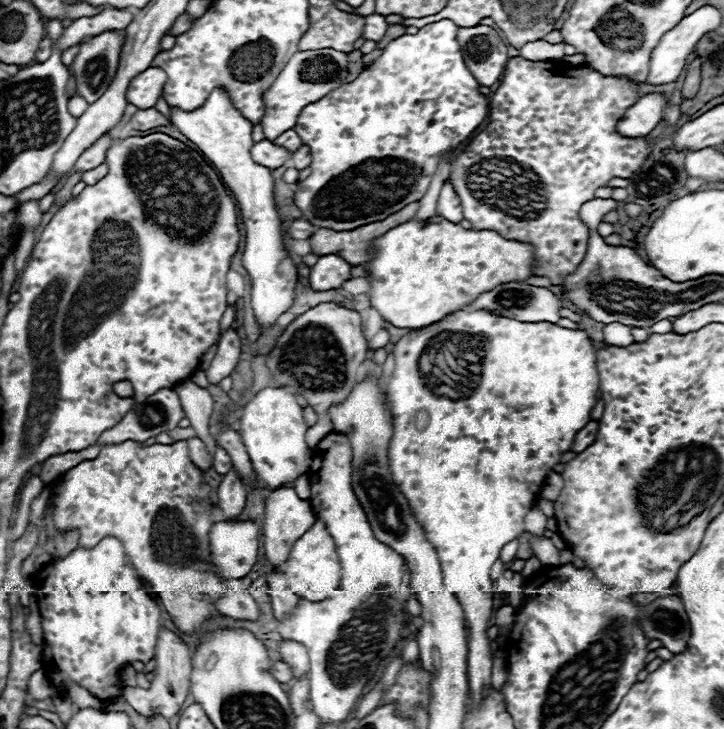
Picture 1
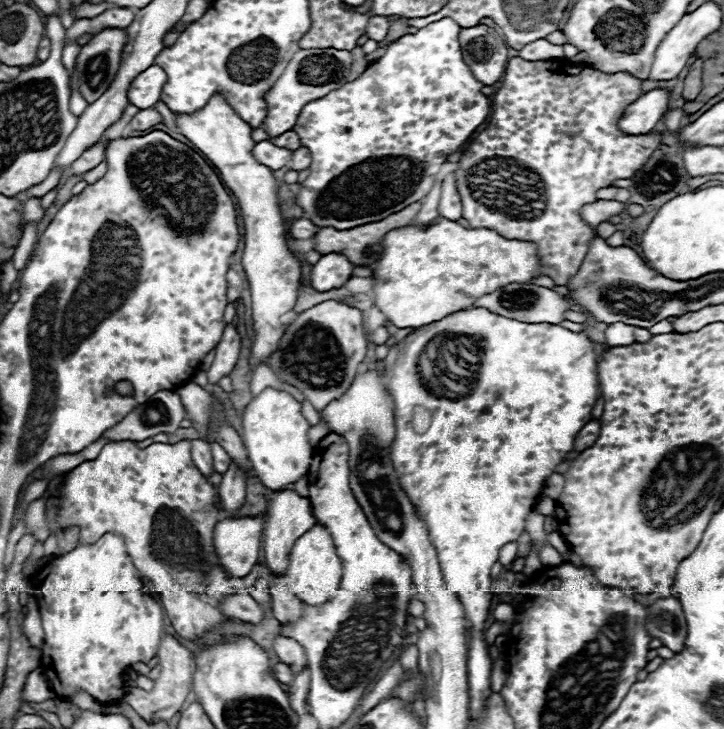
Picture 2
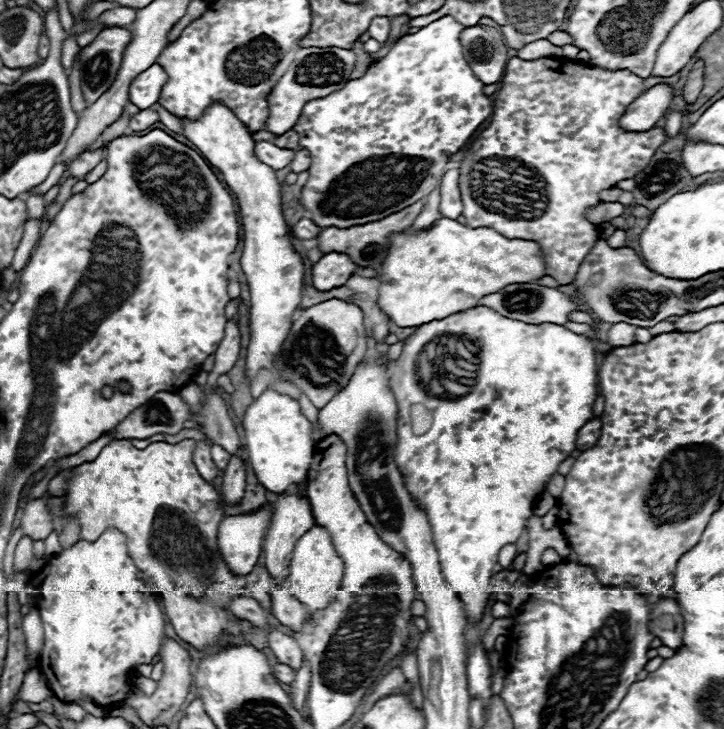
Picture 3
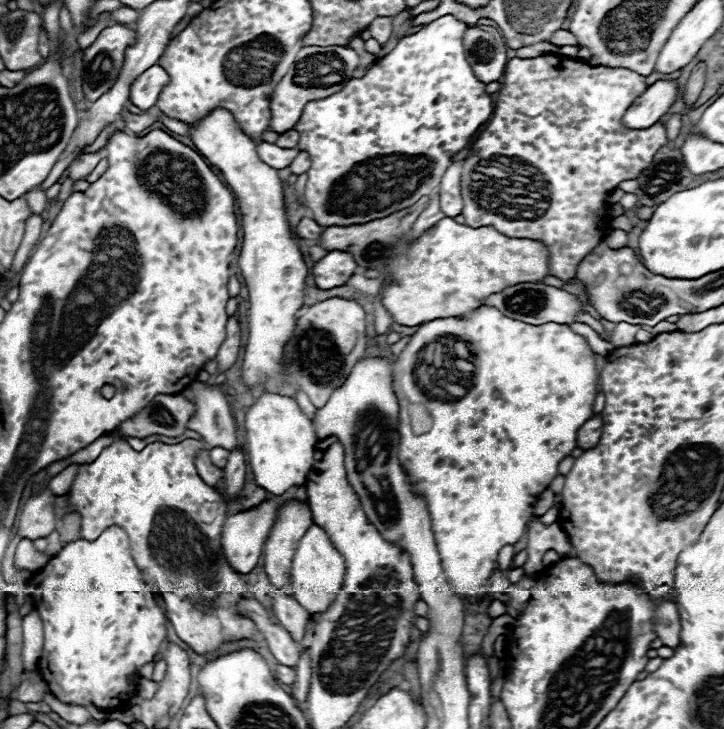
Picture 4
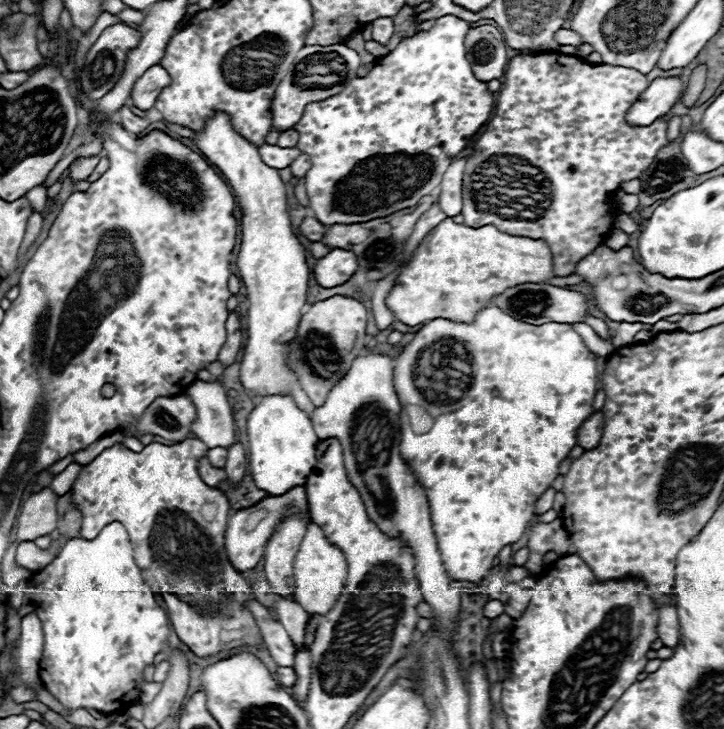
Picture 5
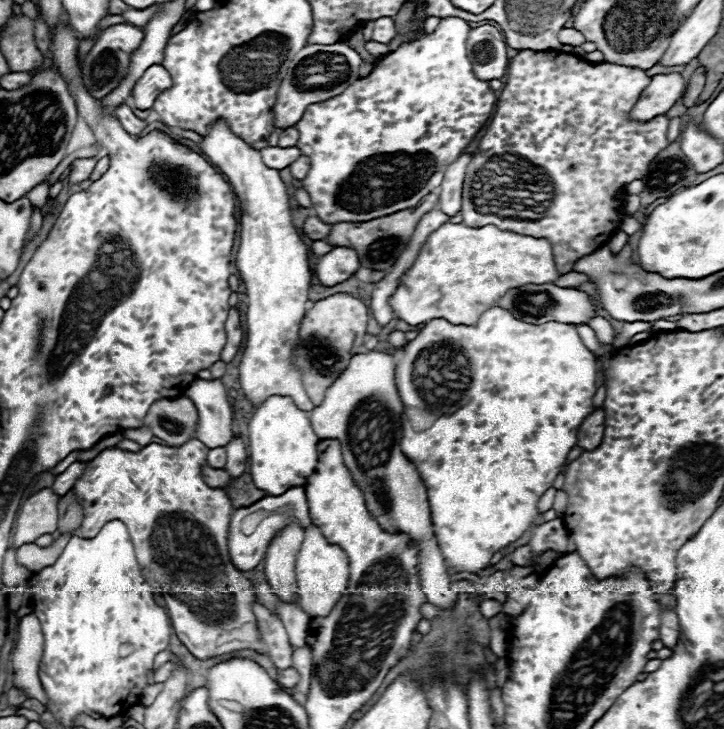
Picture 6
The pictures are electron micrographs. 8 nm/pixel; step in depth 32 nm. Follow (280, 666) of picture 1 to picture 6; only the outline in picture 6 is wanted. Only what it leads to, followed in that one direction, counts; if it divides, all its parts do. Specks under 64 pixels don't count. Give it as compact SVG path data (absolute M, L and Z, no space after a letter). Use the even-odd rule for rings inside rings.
M284 668L284 670L278 670L278 678L276 678L276 682L278 684L282 684L284 688L294 688L296 686L296 682L298 682L298 672L294 670L294 668Z

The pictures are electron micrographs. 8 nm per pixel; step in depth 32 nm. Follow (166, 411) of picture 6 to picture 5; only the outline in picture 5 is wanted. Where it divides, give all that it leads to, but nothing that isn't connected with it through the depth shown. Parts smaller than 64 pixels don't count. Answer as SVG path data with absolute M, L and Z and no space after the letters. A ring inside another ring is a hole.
M160 396L144 410L138 424L130 424L120 430L124 434L154 434L154 436L182 442L186 438L186 434L190 432L190 422L194 418L196 418L196 406L190 402L190 398L186 398L186 396Z

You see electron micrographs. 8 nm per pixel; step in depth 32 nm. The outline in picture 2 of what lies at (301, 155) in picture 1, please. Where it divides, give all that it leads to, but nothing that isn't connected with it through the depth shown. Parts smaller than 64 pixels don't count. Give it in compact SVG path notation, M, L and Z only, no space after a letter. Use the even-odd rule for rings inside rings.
M300 146L294 154L292 154L292 160L290 160L290 168L292 170L304 170L304 168L308 168L310 166L310 152L308 152L308 148L304 148L304 146Z

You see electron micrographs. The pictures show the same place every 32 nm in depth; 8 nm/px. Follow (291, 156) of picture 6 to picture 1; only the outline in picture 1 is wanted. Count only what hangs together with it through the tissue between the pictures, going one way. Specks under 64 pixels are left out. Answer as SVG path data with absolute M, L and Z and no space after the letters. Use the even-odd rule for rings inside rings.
M260 140L252 146L252 160L256 164L262 164L262 166L274 170L274 168L282 166L284 162L288 162L290 154L288 154L288 150L284 150L282 146L276 146L270 140Z

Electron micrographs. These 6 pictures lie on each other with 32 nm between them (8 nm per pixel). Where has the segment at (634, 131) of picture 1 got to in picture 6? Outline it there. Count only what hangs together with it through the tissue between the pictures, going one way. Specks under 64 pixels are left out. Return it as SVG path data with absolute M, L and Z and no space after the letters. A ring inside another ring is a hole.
M658 74L652 78L650 86L642 92L640 100L634 104L630 118L638 122L648 122L654 116L666 114L684 94L686 82L680 74Z

